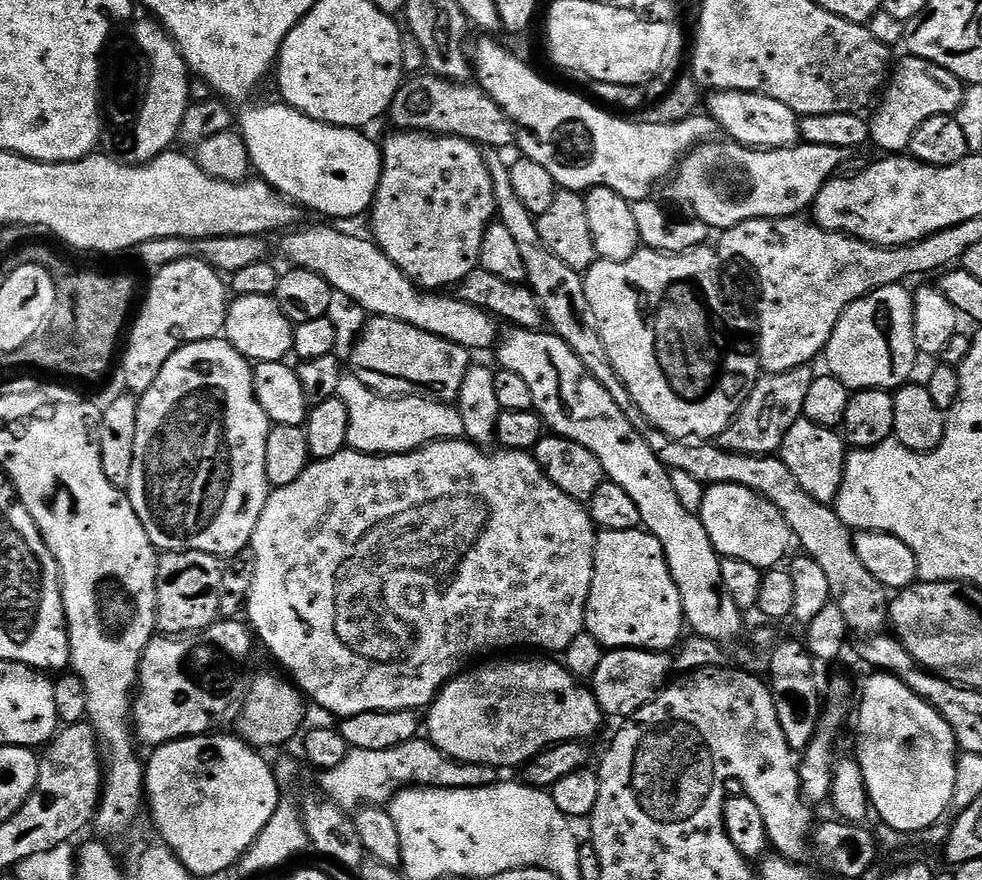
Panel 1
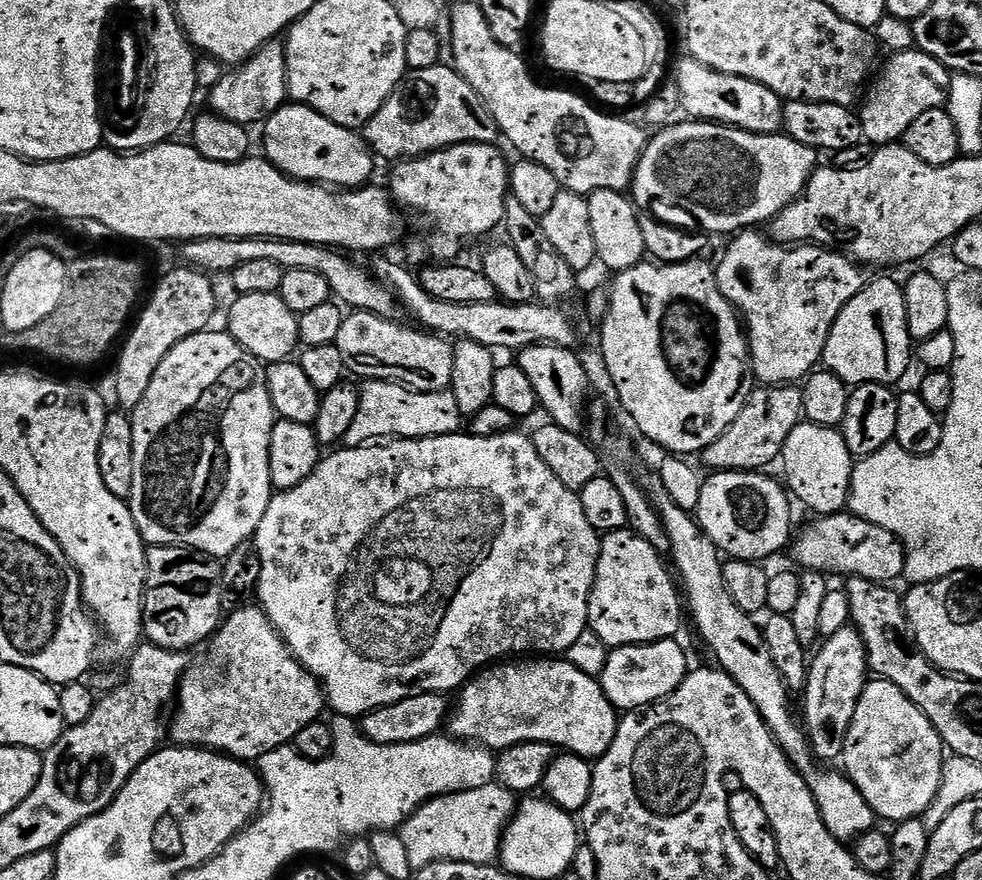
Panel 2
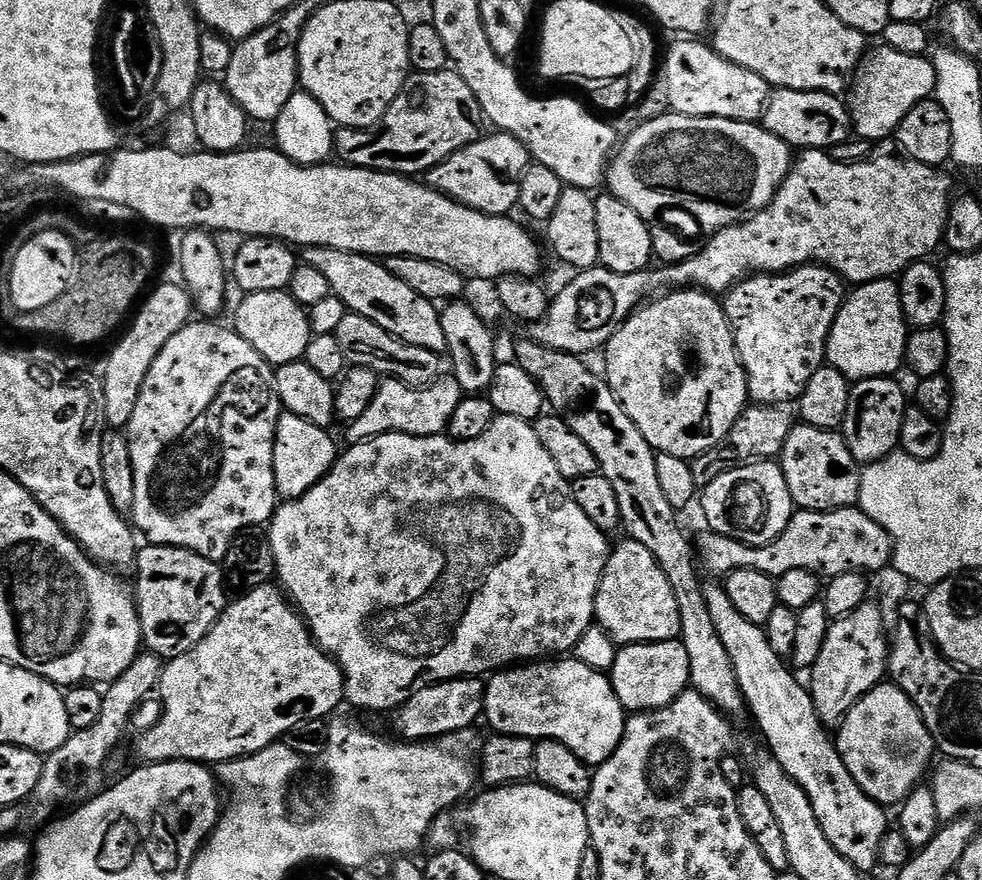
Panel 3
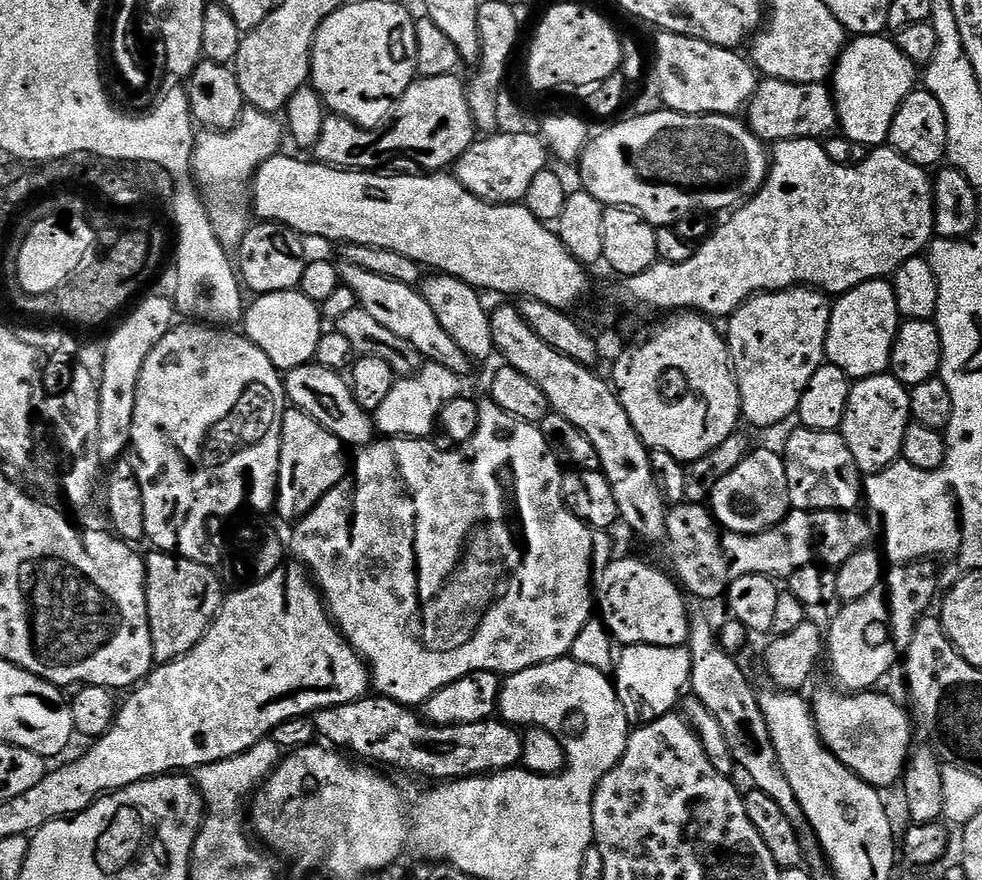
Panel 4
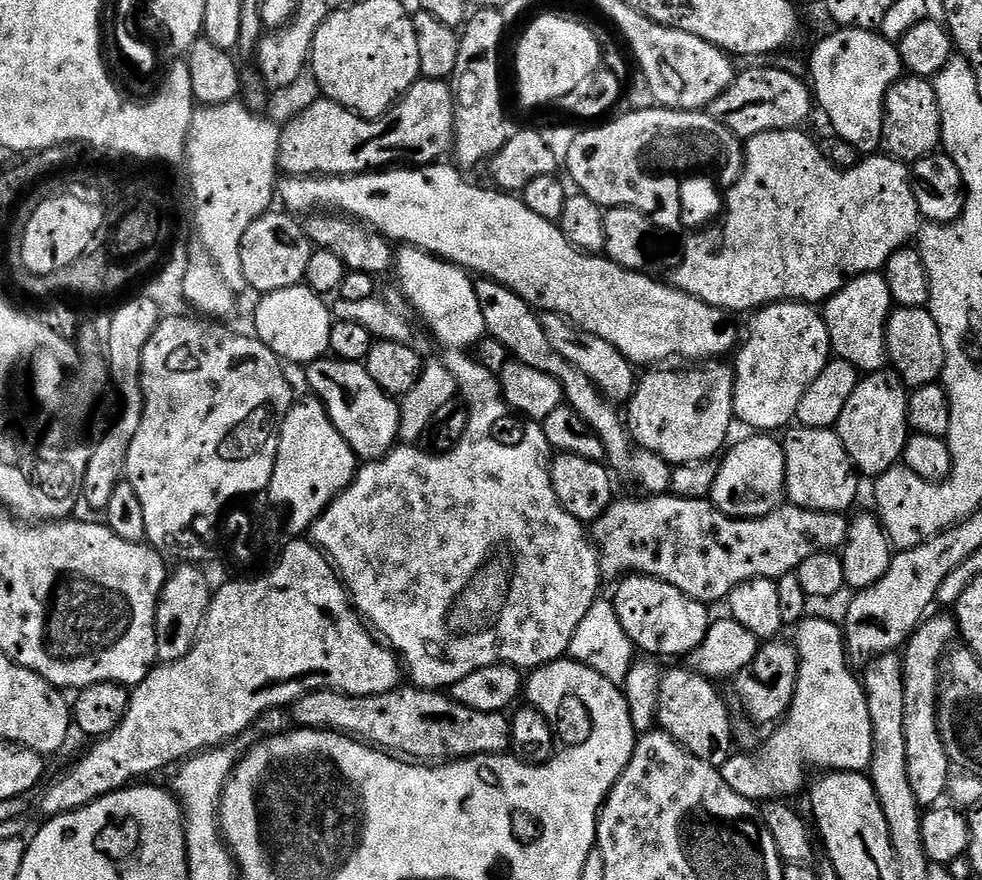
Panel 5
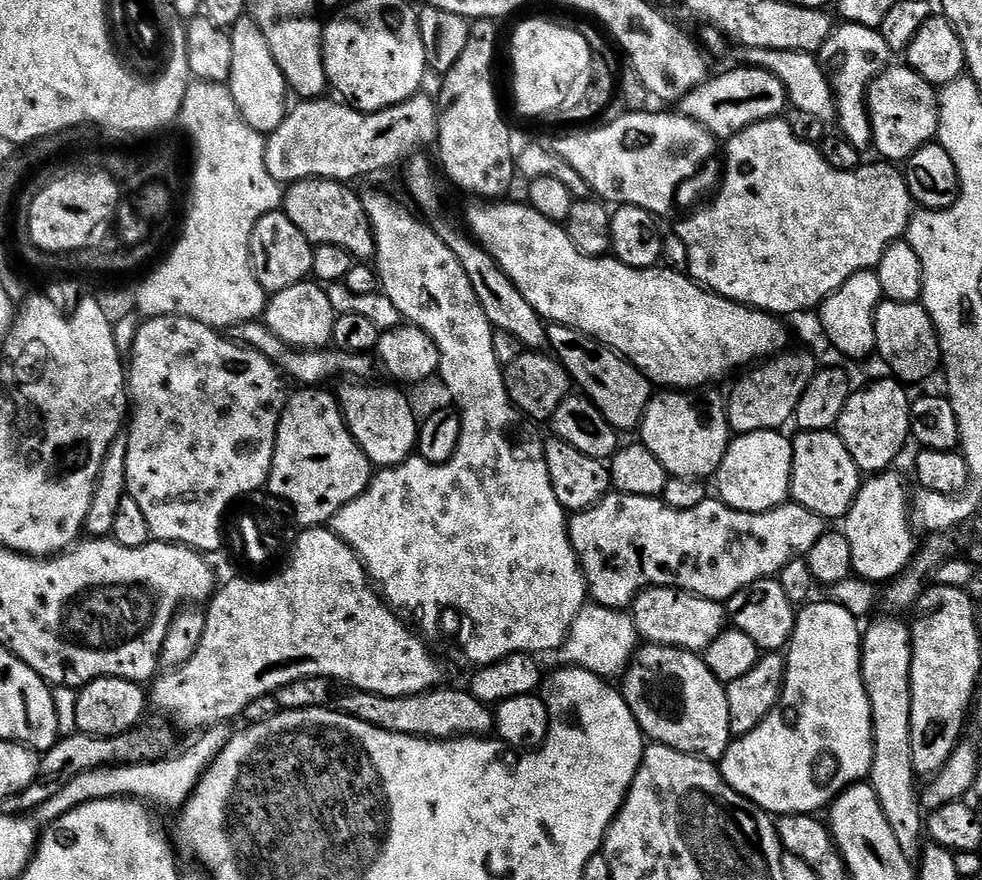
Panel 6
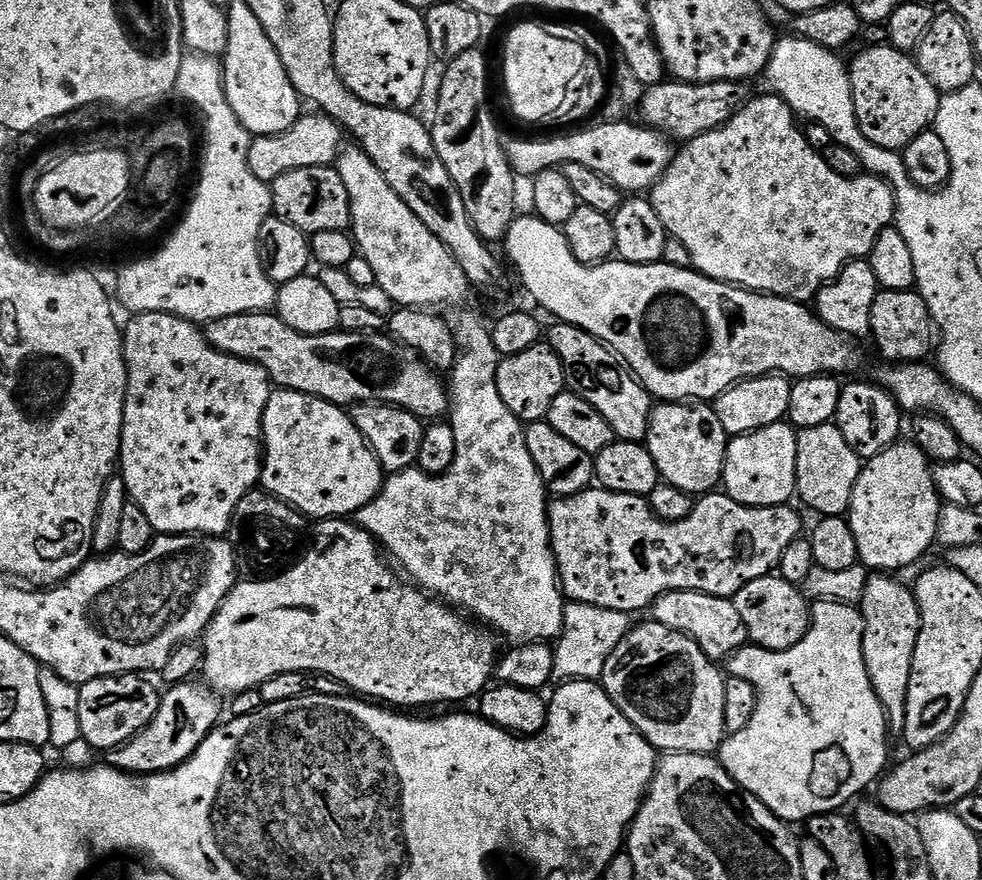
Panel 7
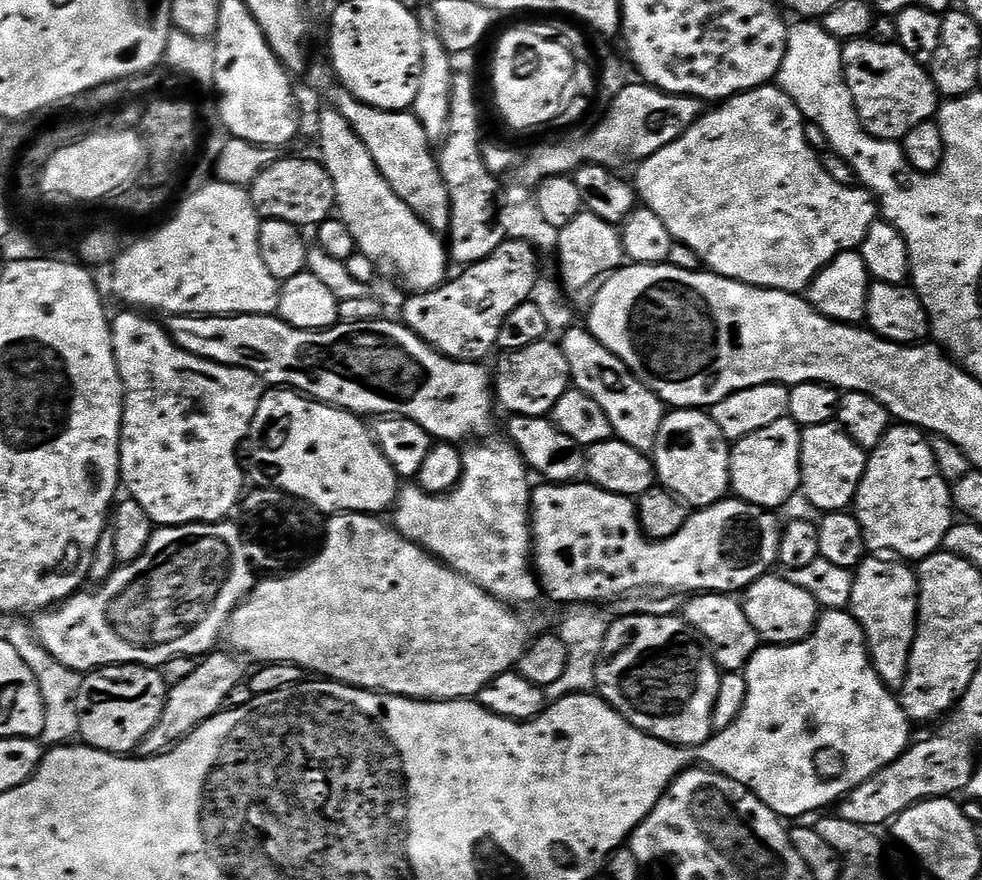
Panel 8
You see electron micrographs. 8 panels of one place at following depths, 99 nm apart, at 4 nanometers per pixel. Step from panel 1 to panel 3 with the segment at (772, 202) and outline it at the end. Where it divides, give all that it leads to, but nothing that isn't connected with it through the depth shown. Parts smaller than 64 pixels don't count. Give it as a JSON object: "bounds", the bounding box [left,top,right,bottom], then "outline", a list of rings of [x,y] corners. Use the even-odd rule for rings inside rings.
{"bounds":[606,110,794,234],"outline":[[[669,110],[662,118],[654,118],[654,122],[646,122],[638,124],[635,128],[627,133],[628,136],[623,137],[622,143],[619,145],[618,151],[613,155],[606,173],[606,188],[613,196],[617,196],[622,202],[626,202],[626,206],[630,206],[630,210],[638,210],[638,214],[642,219],[649,222],[655,221],[659,212],[664,212],[667,208],[681,208],[684,212],[689,212],[698,223],[704,228],[709,228],[709,233],[715,234],[722,228],[729,228],[735,224],[740,224],[747,220],[756,212],[761,212],[763,208],[774,198],[777,188],[782,186],[782,182],[788,177],[792,171],[794,163],[793,149],[788,147],[786,142],[782,142],[782,138],[774,138],[774,134],[770,134],[759,123],[753,122],[747,124],[741,120],[731,120],[730,118],[714,118],[713,116],[687,116],[686,114],[678,114]]]}

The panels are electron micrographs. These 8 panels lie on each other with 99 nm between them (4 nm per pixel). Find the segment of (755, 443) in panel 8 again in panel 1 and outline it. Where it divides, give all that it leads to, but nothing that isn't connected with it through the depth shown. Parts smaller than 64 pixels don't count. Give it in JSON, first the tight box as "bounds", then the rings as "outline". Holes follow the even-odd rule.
{"bounds":[698,484,794,570],"outline":[[[714,484],[705,487],[702,510],[698,515],[721,557],[750,562],[750,566],[761,570],[777,567],[783,561],[780,559],[787,554],[788,547],[794,544],[792,531],[788,529],[786,518],[782,518],[778,506],[746,486]]]}

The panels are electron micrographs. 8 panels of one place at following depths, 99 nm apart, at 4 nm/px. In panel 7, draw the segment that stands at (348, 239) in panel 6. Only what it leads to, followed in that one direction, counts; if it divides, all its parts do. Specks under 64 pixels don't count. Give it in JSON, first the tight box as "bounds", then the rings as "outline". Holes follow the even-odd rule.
{"bounds":[272,167,352,234],"outline":[[[335,167],[307,168],[306,170],[290,170],[282,174],[277,180],[272,181],[272,210],[282,220],[289,220],[298,230],[305,234],[322,232],[326,230],[340,230],[348,232],[352,227],[350,214],[350,194],[346,194],[346,186],[342,178],[336,173]]]}

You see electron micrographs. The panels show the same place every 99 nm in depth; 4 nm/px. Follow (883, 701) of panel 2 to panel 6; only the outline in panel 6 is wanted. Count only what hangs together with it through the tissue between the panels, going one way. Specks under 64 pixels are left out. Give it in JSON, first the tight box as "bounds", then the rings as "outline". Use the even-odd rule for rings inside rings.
{"bounds":[722,598,872,817],"outline":[[[825,598],[821,604],[809,602],[797,611],[796,625],[792,635],[792,643],[786,649],[786,663],[784,666],[784,689],[770,714],[750,734],[738,736],[728,745],[722,761],[724,781],[738,794],[742,794],[748,800],[755,800],[756,805],[773,817],[781,816],[811,816],[820,814],[831,805],[837,796],[841,796],[847,788],[854,784],[868,780],[868,772],[872,769],[872,711],[870,710],[870,698],[866,694],[866,686],[860,669],[860,645],[862,643],[862,624],[850,610],[842,605]]]}

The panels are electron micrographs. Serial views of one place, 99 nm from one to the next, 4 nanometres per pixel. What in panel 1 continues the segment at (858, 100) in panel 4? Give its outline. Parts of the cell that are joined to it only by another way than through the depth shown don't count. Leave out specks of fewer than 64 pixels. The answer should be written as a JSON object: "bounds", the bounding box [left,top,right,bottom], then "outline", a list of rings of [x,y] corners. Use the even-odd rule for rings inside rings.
{"bounds":[870,55,966,154],"outline":[[[905,55],[903,59],[904,61],[900,65],[897,63],[891,69],[890,79],[887,81],[878,103],[875,105],[875,108],[877,107],[876,113],[870,116],[871,143],[873,145],[876,143],[881,148],[881,153],[884,154],[907,153],[912,142],[914,130],[918,130],[918,126],[922,126],[922,122],[926,122],[926,118],[953,115],[960,109],[960,103],[964,97],[964,89],[966,87],[964,81],[954,74],[950,74],[950,70],[917,56]]]}

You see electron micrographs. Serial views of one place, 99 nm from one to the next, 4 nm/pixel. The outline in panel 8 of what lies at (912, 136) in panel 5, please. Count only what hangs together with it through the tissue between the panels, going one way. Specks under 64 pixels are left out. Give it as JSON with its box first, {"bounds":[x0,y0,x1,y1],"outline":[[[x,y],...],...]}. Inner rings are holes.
{"bounds":[843,38,938,141],"outline":[[[865,38],[862,40],[849,40],[843,45],[844,49],[844,77],[850,86],[850,94],[854,97],[856,113],[860,116],[860,121],[864,123],[865,130],[871,136],[877,136],[879,140],[903,141],[914,126],[922,122],[933,119],[937,114],[936,100],[938,93],[929,69],[924,68],[919,59],[909,54],[899,42],[887,44],[884,40],[872,40]]]}

